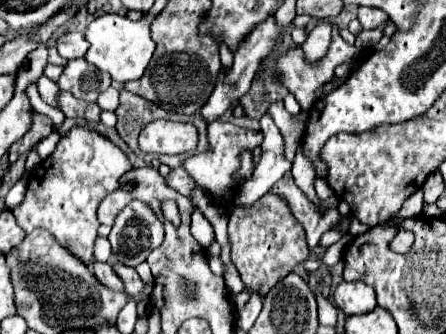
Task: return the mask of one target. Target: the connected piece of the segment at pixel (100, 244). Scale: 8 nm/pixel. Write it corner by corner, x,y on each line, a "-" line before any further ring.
97,238
97,242
95,242
95,258
99,262
107,262
111,258
111,244
107,242
107,238

